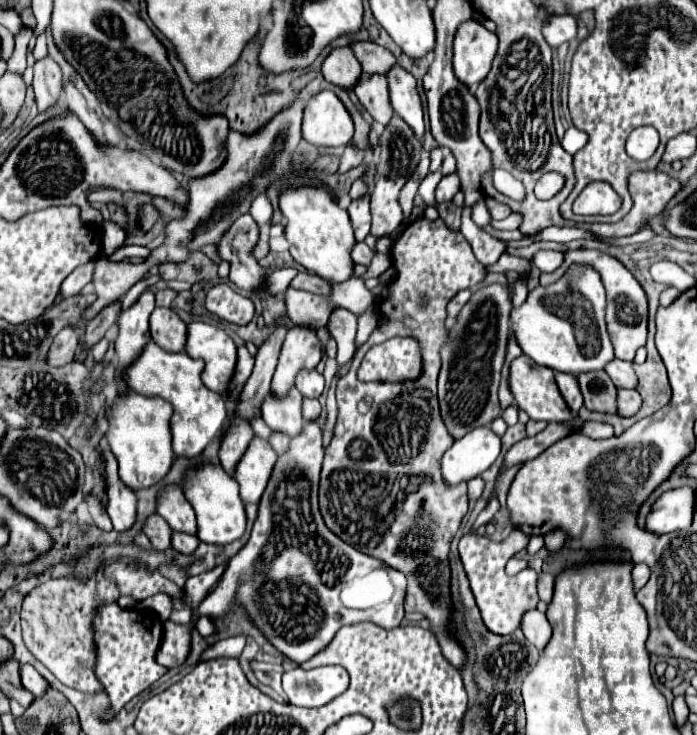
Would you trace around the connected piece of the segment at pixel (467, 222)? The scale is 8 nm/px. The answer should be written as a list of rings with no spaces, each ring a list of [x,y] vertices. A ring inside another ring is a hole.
[[[457,192],[453,202],[457,206],[463,208],[463,224],[461,224],[461,234],[467,238],[467,242],[471,244],[475,256],[479,258],[484,266],[489,266],[499,260],[500,255],[507,249],[507,244],[493,236],[489,236],[487,232],[483,232],[481,228],[477,228],[477,224],[471,220],[471,208],[465,206],[463,202],[463,194]]]

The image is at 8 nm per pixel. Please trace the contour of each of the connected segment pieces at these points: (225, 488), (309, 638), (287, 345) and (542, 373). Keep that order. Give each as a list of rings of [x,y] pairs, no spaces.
[[[199,464],[195,468],[189,468],[185,472],[185,480],[183,480],[183,494],[195,510],[199,540],[203,540],[207,544],[225,546],[243,536],[247,518],[245,518],[243,500],[239,496],[239,486],[221,466]]]
[[[307,422],[299,436],[291,438],[289,448],[285,454],[281,454],[273,466],[271,478],[267,482],[267,488],[259,502],[259,514],[253,524],[251,536],[247,544],[229,560],[227,572],[223,574],[219,586],[215,592],[211,592],[201,604],[199,612],[217,618],[221,616],[221,608],[229,608],[233,600],[247,608],[249,616],[257,624],[257,628],[265,634],[265,638],[287,658],[291,658],[297,664],[307,662],[315,654],[323,652],[337,630],[347,624],[357,622],[373,622],[381,628],[391,628],[391,616],[395,606],[403,606],[403,598],[393,598],[391,604],[385,604],[379,610],[351,610],[341,604],[341,584],[343,580],[353,580],[357,576],[357,570],[389,570],[381,560],[367,556],[353,546],[339,540],[325,524],[319,512],[317,504],[317,490],[319,490],[319,472],[323,462],[323,442],[321,442],[321,428],[317,422]]]
[[[293,326],[283,342],[271,390],[277,396],[285,396],[287,388],[293,386],[295,374],[301,368],[315,368],[321,360],[321,354],[323,348],[317,330],[309,326]]]
[[[519,356],[509,366],[509,390],[521,410],[529,414],[531,420],[545,420],[545,422],[563,422],[577,418],[565,404],[563,396],[557,390],[553,370],[541,368],[533,360],[527,360],[527,356]]]

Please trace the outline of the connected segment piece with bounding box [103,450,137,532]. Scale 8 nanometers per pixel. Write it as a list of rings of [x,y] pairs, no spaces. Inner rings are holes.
[[[103,450],[103,462],[105,462],[105,496],[107,496],[107,514],[113,522],[115,530],[127,530],[135,522],[135,494],[131,488],[127,488],[121,478],[117,476],[117,460],[111,454],[111,450]]]

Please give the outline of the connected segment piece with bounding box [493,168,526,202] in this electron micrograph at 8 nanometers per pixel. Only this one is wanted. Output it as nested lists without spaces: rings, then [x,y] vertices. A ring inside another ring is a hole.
[[[495,168],[493,170],[493,184],[501,194],[505,194],[505,196],[509,196],[513,200],[522,202],[525,198],[526,191],[522,182],[515,180],[509,172],[503,172],[503,170]]]

